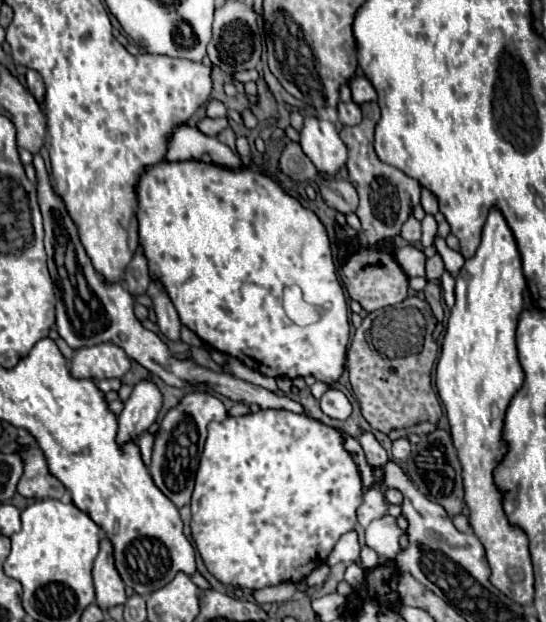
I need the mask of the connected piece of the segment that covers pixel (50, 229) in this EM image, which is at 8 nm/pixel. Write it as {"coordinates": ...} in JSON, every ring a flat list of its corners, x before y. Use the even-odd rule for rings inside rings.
{"coordinates":[[37,153,33,155,33,166,37,171,37,197,39,207,43,215,43,229,45,229,45,251,47,251,47,267,55,285,55,297,57,297,57,331,59,335,75,349,75,347,89,347,95,343,119,343,119,347,125,349,125,353,141,363,145,369,149,369,153,375,163,379,167,385,173,387,193,387,193,385,207,385,219,395,231,399,231,401,243,401,243,403,257,403,261,409,287,409,295,413,303,413,303,407,295,403,289,397,279,397,259,385,247,383,243,379,231,377,229,373,215,373,211,369,205,369,197,365,191,359,177,359,173,351,161,341,161,337,141,325,141,321,133,313,133,297,123,287,121,281,107,283,103,275,99,275,85,253,77,225,69,217,61,197,51,185,47,167,43,157]]}

